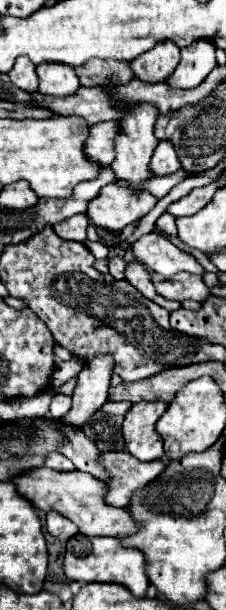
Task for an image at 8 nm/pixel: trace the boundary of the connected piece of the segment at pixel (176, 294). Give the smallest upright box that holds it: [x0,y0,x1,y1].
[154,272,210,302]

